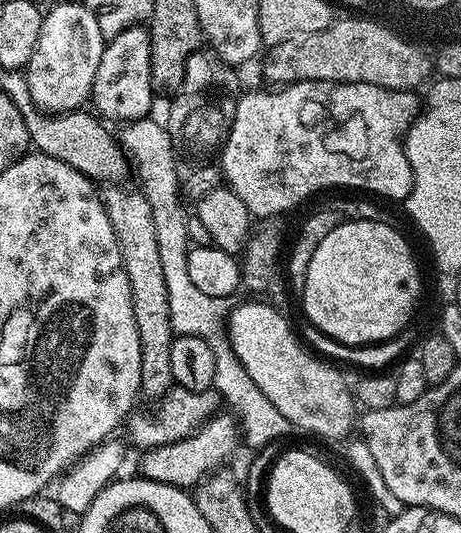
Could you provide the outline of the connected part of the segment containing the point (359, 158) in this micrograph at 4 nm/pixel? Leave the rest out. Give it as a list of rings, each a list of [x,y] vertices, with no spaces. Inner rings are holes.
[[[295,81],[274,88],[272,91],[274,93],[248,93],[245,91],[238,96],[233,126],[227,135],[225,146],[222,147],[219,154],[219,168],[228,188],[232,189],[235,195],[239,195],[239,199],[243,199],[243,203],[247,203],[249,212],[254,218],[264,219],[288,214],[288,209],[303,204],[312,193],[317,193],[320,189],[333,189],[336,185],[342,185],[345,189],[366,189],[369,192],[366,194],[376,195],[378,198],[390,197],[397,203],[404,202],[409,192],[413,190],[413,172],[411,163],[405,154],[403,142],[405,134],[413,126],[413,120],[417,118],[419,112],[419,97],[417,101],[416,92],[388,89],[371,83],[347,83],[346,81]]]

